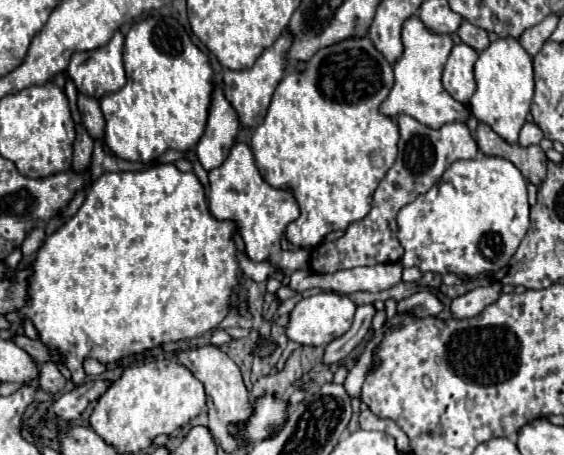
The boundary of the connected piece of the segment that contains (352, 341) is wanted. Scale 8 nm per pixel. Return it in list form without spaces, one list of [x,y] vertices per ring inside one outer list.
[[[358,305],[352,327],[342,337],[334,339],[326,347],[326,353],[324,353],[324,363],[326,365],[344,361],[364,341],[364,337],[368,335],[368,329],[370,329],[374,313],[376,313],[376,309],[372,305]]]

